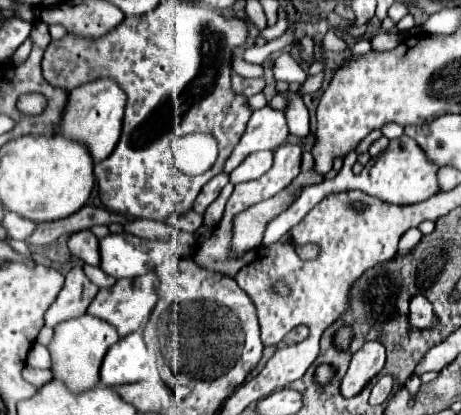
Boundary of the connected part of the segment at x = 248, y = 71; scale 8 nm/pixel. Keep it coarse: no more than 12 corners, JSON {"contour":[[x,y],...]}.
{"contour":[[234,56],[234,72],[244,78],[262,78],[264,68]]}

